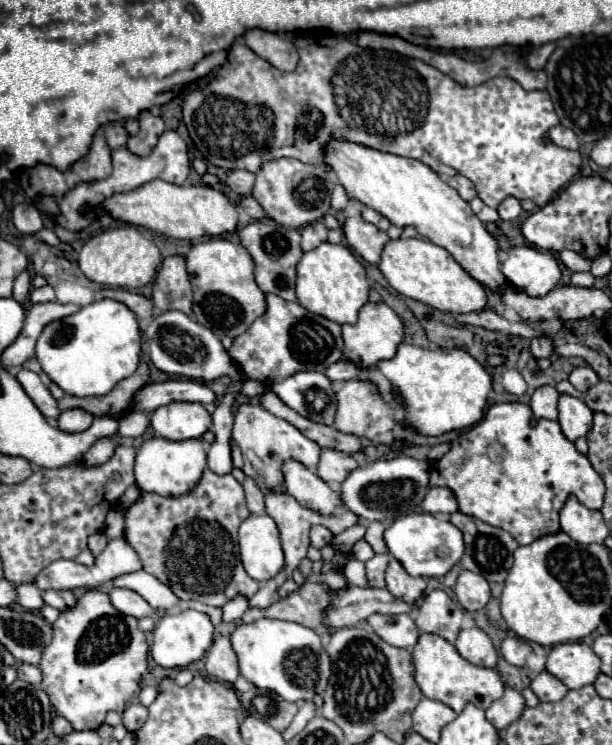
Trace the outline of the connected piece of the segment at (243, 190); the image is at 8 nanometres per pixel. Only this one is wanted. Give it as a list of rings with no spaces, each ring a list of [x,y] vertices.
[[[233,169],[227,173],[229,189],[239,193],[239,195],[251,195],[253,181],[255,181],[255,175],[249,171],[243,171],[243,169]]]

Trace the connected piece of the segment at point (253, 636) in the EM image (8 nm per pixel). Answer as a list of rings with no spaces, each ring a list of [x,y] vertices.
[[[263,617],[255,623],[239,625],[231,635],[231,643],[239,657],[239,673],[259,689],[275,691],[285,701],[311,701],[327,687],[331,675],[329,653],[325,653],[321,637],[301,623]]]

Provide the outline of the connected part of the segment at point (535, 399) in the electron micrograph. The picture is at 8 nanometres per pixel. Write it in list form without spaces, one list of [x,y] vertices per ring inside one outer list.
[[[539,387],[531,397],[531,409],[537,417],[557,419],[557,401],[559,393],[555,387]]]

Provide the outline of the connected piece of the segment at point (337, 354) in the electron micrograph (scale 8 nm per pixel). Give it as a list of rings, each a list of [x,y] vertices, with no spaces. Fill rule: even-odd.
[[[267,293],[267,311],[251,323],[251,327],[233,339],[229,357],[237,363],[245,379],[273,385],[299,371],[323,373],[331,363],[343,359],[341,325],[321,315],[309,313],[299,303],[285,301]]]

